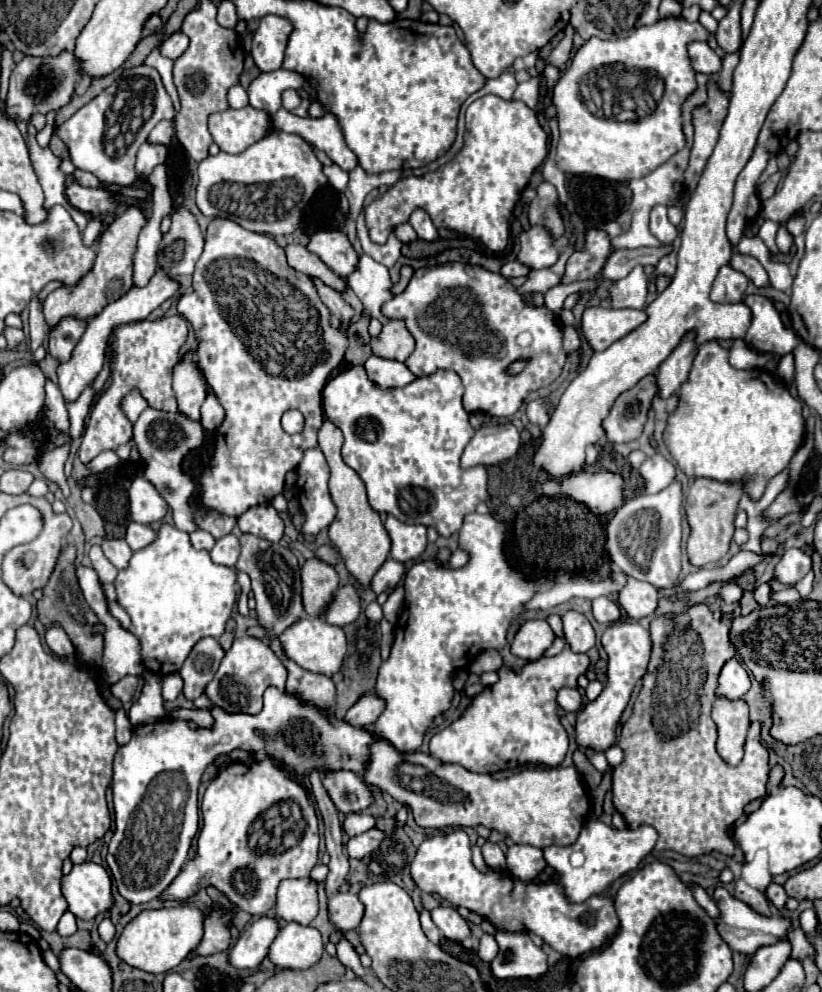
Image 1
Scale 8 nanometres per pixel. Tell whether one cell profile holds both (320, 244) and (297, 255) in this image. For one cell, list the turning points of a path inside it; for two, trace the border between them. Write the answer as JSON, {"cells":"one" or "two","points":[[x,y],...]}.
{"cells":"two","points":[[307,247],[331,270],[334,270],[339,276],[346,277]]}

